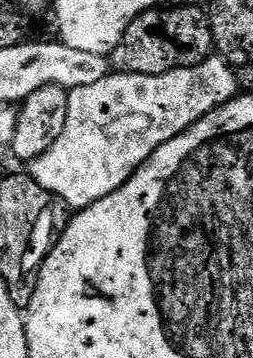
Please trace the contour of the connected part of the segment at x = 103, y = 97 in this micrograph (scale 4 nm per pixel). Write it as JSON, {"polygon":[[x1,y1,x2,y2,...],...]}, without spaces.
{"polygon":[[220,57,161,75,110,73,95,85,68,92,66,125,58,141,27,164,27,174,42,189,59,195,65,207,89,207,119,189,166,141,237,94,235,70]]}

